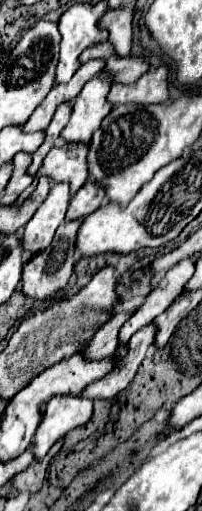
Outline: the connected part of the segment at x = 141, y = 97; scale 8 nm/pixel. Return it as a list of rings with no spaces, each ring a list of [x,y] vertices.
[[[161,64],[155,70],[145,72],[137,82],[133,84],[115,84],[111,86],[109,100],[117,106],[121,102],[133,102],[133,104],[161,104],[169,100],[169,84],[167,84],[169,70],[165,64]]]

